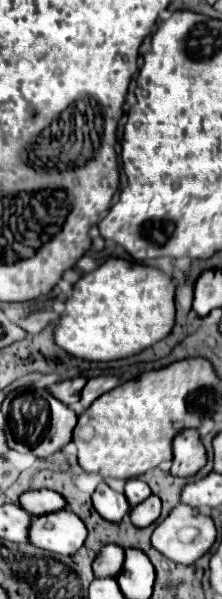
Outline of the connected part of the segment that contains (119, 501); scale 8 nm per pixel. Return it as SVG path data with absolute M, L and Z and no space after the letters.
M100 482L98 488L96 488L96 492L92 494L92 504L94 504L96 512L104 520L108 520L108 522L120 522L130 512L130 504L128 504L126 496L114 492L104 482Z

